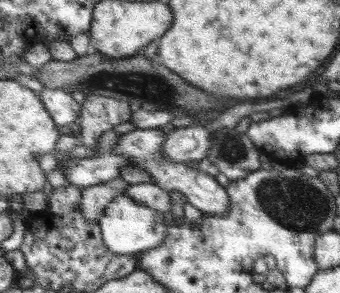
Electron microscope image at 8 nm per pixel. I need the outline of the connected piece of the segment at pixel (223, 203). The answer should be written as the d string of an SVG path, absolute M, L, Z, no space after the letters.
M135 128L128 133L122 134L118 144L112 148L111 152L131 156L132 166L150 174L150 177L154 179L154 184L168 192L171 192L171 190L182 192L186 196L187 202L190 202L194 208L202 211L203 214L221 216L228 214L232 206L231 197L227 193L227 189L220 185L213 175L196 169L190 170L188 165L180 164L180 162L164 160L162 145L164 145L166 137L168 137L168 134L164 134L164 130L159 128L146 130Z

